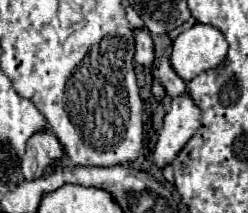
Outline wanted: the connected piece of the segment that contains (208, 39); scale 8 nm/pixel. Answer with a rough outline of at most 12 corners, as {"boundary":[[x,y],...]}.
{"boundary":[[194,24],[172,42],[170,62],[190,82],[228,52],[222,32]]}

